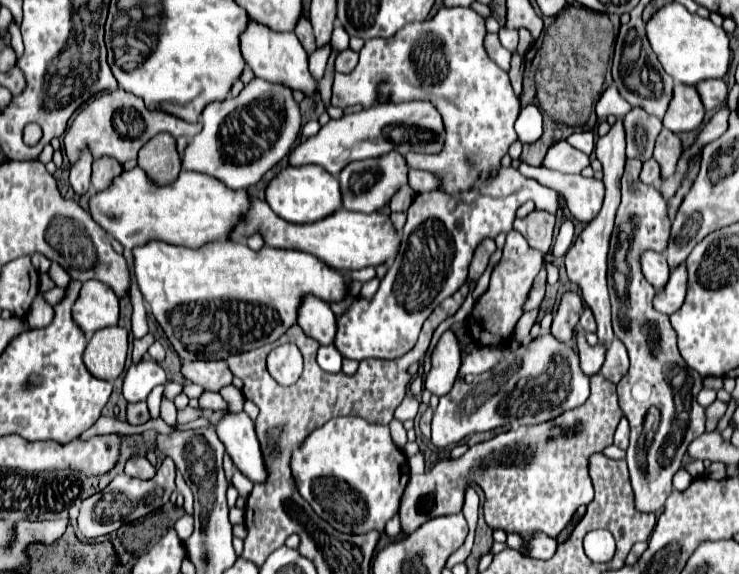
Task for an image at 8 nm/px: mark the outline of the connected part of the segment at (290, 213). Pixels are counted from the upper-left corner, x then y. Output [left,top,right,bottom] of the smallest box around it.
[267,165,343,223]

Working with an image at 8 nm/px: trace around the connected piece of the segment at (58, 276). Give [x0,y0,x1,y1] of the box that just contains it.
[49,263,71,287]

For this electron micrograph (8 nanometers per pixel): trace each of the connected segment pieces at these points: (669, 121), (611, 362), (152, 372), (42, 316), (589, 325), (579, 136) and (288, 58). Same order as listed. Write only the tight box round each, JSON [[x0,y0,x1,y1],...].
[[663,83,703,133],[601,339,629,383],[123,359,167,403],[27,293,53,329],[579,307,597,333],[567,131,595,155],[241,21,319,99]]

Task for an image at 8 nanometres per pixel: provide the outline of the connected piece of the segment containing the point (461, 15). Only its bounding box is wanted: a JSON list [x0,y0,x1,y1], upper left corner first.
[331,7,521,193]

